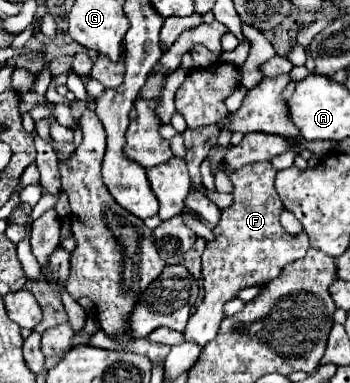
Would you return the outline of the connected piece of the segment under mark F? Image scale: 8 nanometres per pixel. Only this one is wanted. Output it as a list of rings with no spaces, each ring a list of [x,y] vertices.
[[[264,161],[244,165],[238,171],[228,173],[228,177],[234,183],[234,205],[222,211],[222,219],[214,227],[216,239],[206,245],[206,251],[202,255],[204,299],[184,329],[184,339],[194,341],[200,347],[216,337],[218,327],[224,319],[222,307],[234,299],[236,291],[250,285],[262,285],[268,279],[278,277],[284,265],[302,259],[308,249],[306,233],[290,235],[280,225],[280,213],[284,211],[284,205],[274,189],[276,169],[272,163]]]

